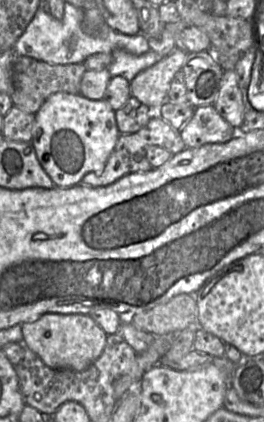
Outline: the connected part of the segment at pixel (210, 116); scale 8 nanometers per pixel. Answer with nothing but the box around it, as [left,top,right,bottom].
[179,105,237,148]

